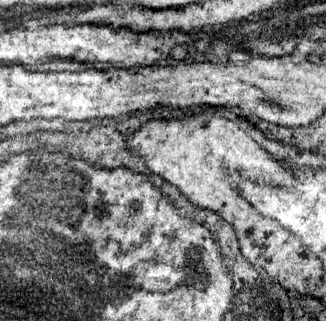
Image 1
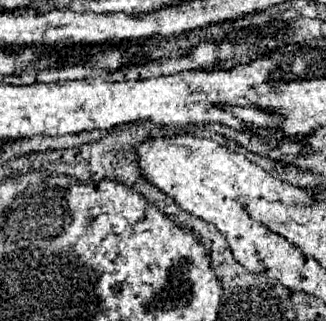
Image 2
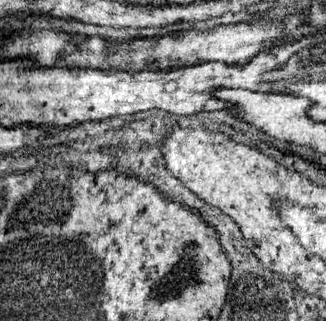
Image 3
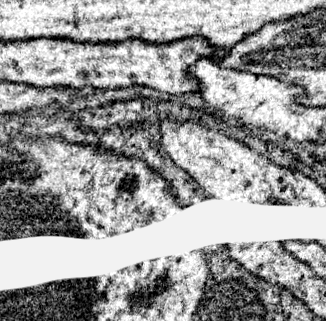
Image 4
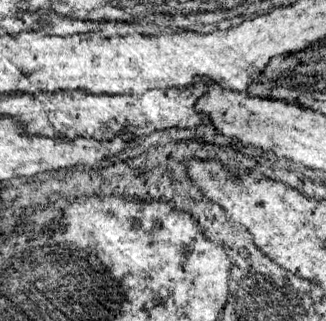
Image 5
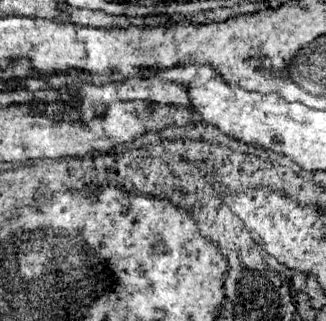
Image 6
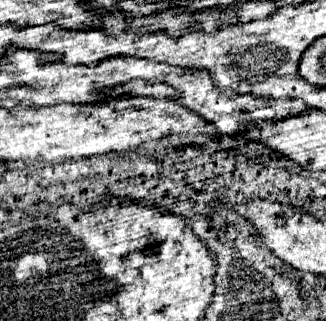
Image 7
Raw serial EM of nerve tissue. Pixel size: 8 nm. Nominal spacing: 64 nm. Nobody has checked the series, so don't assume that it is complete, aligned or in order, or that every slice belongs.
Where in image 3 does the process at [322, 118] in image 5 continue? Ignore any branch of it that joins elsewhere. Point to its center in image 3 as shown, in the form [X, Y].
[281, 115]

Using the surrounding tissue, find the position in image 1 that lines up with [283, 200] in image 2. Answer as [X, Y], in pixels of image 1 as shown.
[297, 195]

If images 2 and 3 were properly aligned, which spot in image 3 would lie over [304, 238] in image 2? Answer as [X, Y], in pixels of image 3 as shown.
[314, 236]

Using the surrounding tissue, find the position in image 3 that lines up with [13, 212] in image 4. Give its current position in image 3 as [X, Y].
[40, 257]

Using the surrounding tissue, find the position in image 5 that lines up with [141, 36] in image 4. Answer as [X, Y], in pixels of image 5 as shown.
[156, 83]

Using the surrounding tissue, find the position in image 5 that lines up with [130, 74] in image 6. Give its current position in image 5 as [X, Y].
[136, 87]

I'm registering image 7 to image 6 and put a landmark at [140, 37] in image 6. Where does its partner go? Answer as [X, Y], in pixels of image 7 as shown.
[143, 34]

